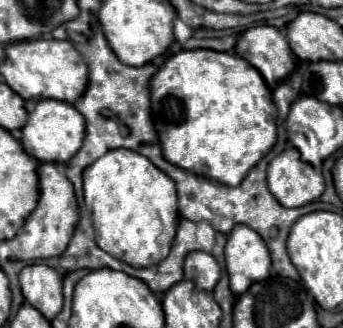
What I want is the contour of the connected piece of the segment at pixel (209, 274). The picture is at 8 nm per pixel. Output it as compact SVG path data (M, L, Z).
M206 251L188 253L184 261L184 279L194 281L198 289L212 291L220 279L218 261Z

